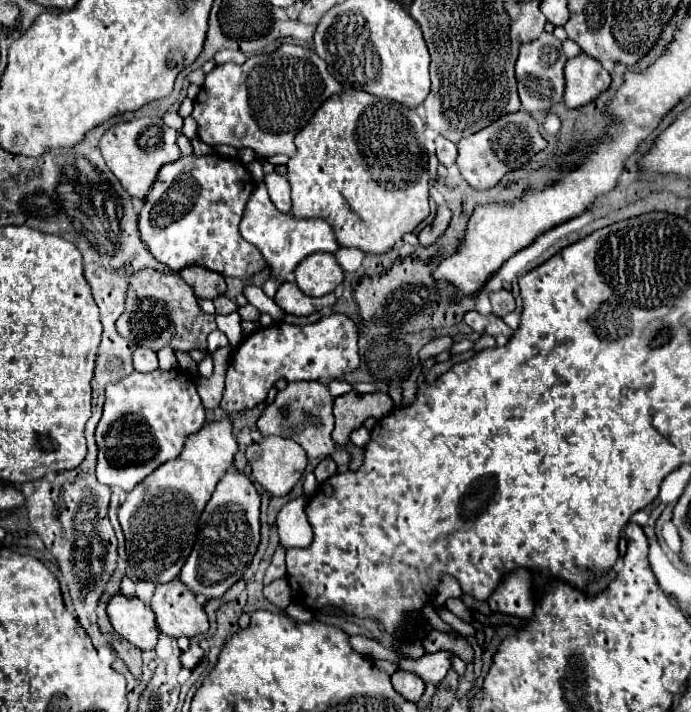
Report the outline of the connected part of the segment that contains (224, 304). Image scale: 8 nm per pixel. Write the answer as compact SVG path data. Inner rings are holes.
M221 295L221 297L217 297L215 301L215 315L227 315L227 313L233 313L233 311L237 311L237 305L233 303L233 301L229 301L225 295Z

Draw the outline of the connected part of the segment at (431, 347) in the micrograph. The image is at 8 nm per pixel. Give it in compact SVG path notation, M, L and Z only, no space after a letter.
M439 337L439 339L433 339L433 341L429 341L429 343L419 351L419 361L423 363L425 359L435 357L435 355L447 351L451 345L453 345L453 337Z

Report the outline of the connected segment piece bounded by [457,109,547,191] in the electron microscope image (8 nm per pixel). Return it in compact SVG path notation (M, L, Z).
M519 109L515 113L507 113L499 117L497 121L493 121L489 127L481 129L479 133L461 139L457 143L459 147L457 165L461 169L463 179L471 187L483 191L483 189L491 189L493 185L497 185L497 181L501 181L501 177L507 175L509 171L525 165L533 155L543 151L545 145L547 141L539 133L539 123L527 111Z

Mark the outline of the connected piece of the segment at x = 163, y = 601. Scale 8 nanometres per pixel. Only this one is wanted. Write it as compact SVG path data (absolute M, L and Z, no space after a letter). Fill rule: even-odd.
M175 577L169 583L157 585L153 593L151 607L157 615L157 625L163 633L171 637L195 637L203 635L209 629L209 619L203 605L197 601L197 595Z

